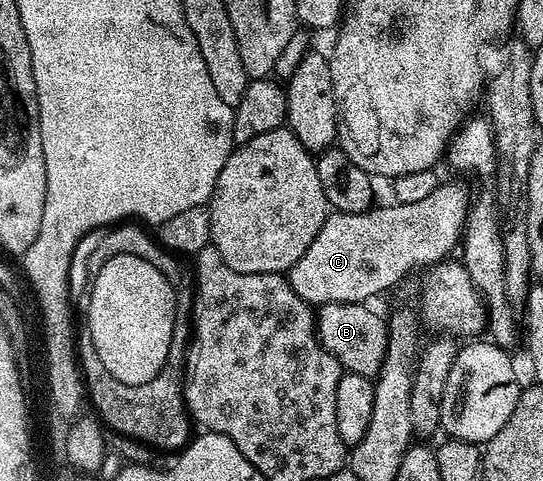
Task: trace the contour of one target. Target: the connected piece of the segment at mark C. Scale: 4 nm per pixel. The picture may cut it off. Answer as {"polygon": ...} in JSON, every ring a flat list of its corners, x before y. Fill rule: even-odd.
{"polygon":[[451,180,448,184,447,181,439,183,433,194,428,194,418,202,388,202,384,208,373,206,368,212,357,214,332,211,325,218,317,238,313,238,309,250,305,250,305,254,301,254,301,258,297,258,297,262,286,273,287,283,302,300,312,306,331,302,371,302,374,296,401,283,414,268,423,270,448,259,454,253,451,251,454,248,456,251,457,245,462,241,463,229,467,227,467,213,470,212,472,203,473,196,467,193,466,186]]}

